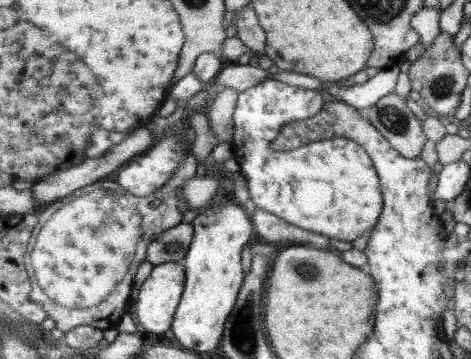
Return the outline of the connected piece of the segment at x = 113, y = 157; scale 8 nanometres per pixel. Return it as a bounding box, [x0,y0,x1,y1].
[31,125,153,210]

